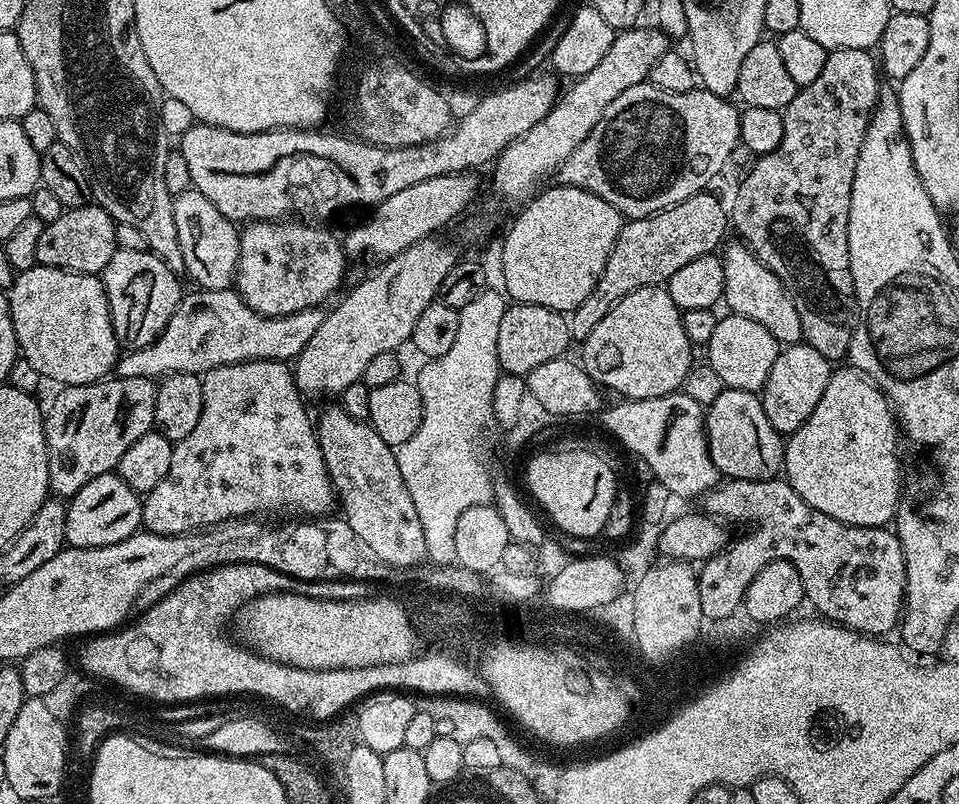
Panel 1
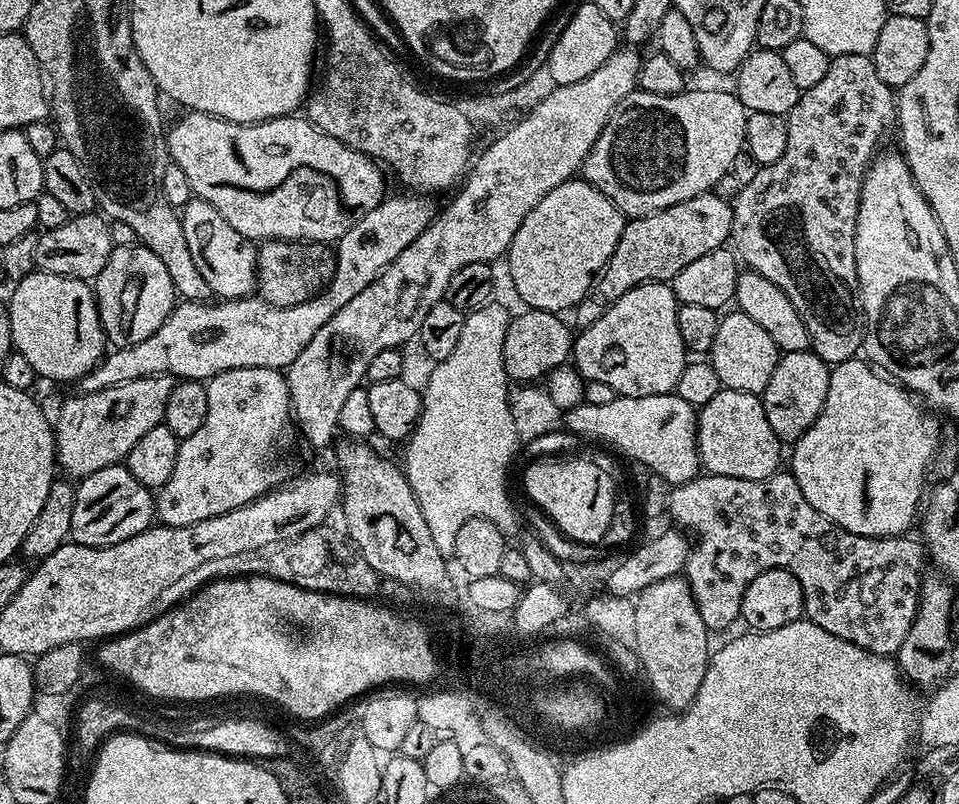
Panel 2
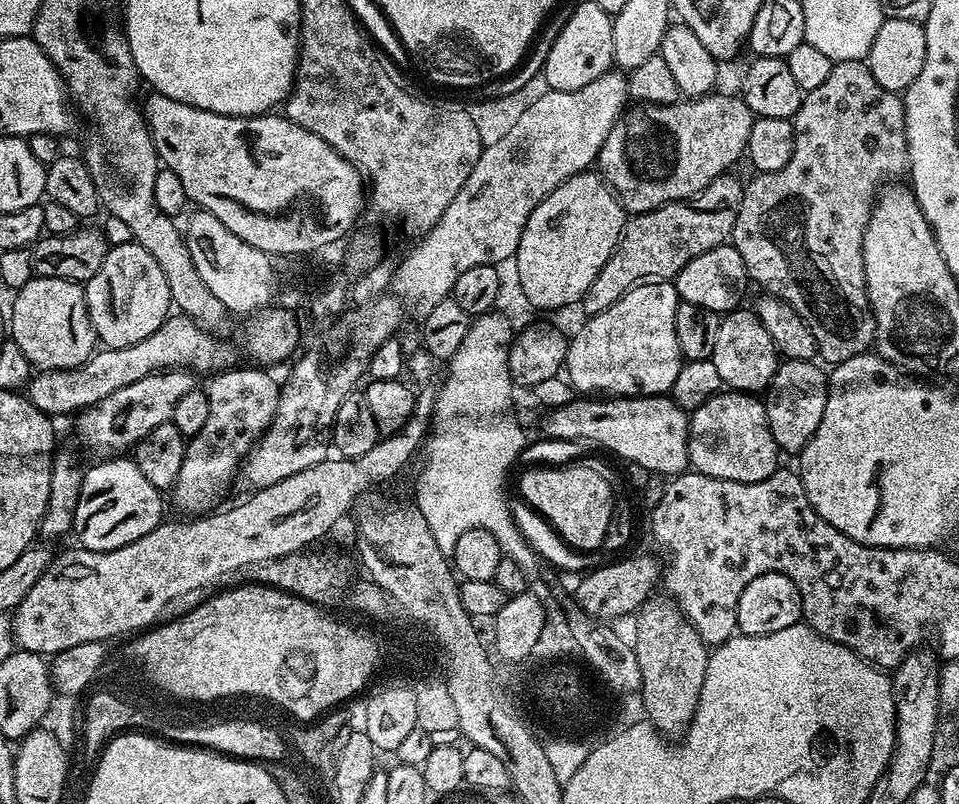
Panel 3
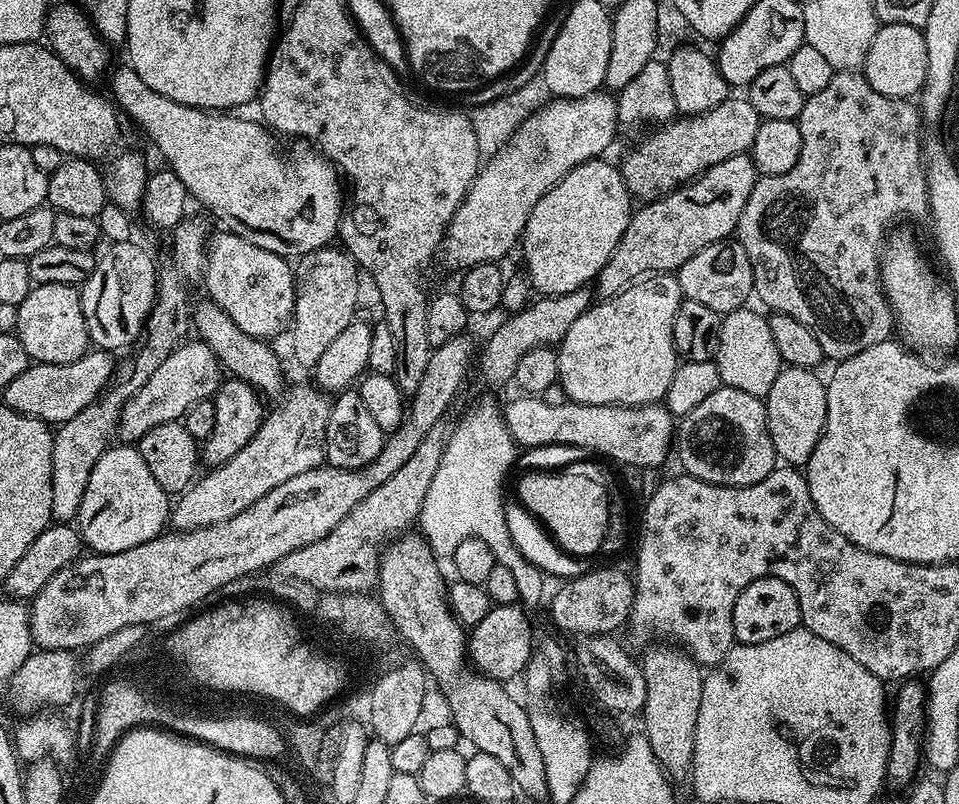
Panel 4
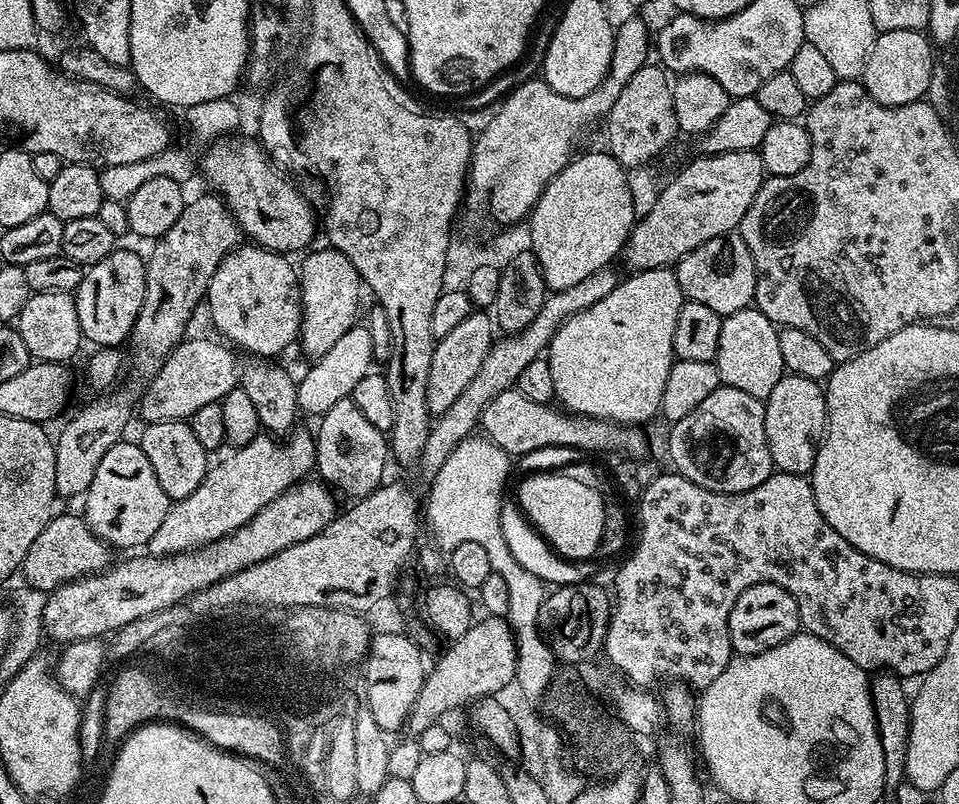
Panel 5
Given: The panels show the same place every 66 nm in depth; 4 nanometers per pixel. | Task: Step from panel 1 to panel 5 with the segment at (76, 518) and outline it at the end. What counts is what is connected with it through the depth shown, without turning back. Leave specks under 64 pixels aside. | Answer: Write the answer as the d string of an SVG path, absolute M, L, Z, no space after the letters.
M121 442L110 446L110 450L106 450L106 458L98 462L94 482L90 482L87 492L82 497L82 503L84 503L82 515L98 539L106 541L113 549L136 548L132 550L140 550L147 545L150 538L154 538L154 530L162 526L170 501L166 490L162 490L162 485L158 483L158 474L154 474L154 466L150 466L150 458L146 458L139 443L128 443Z

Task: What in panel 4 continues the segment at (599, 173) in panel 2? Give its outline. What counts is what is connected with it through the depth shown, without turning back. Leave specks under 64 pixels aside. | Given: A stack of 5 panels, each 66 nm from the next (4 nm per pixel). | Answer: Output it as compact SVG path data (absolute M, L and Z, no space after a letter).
M729 98L714 110L704 112L701 116L689 116L687 118L676 118L667 124L662 124L651 129L652 132L645 140L640 140L624 156L624 161L619 161L620 174L629 193L641 201L657 200L667 192L674 192L677 188L693 181L702 175L710 166L718 162L726 162L726 158L743 156L749 151L754 142L754 134L758 134L758 126L761 117L758 110L754 110L752 103L746 98Z

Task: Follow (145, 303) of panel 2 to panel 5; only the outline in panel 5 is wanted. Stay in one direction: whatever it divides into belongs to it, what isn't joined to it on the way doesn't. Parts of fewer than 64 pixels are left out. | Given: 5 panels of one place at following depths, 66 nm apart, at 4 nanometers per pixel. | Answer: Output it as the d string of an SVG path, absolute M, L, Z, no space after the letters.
M117 246L102 262L91 265L76 289L76 309L80 334L85 341L93 340L100 348L123 345L132 334L132 327L142 310L146 294L146 260L143 255Z

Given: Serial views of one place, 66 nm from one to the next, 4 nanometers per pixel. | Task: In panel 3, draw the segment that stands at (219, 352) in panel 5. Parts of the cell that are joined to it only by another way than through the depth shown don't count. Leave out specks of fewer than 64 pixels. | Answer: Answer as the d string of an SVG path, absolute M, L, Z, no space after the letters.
M170 368L138 378L138 382L130 382L130 386L114 390L110 398L102 398L102 402L79 413L75 417L76 436L90 451L97 452L97 457L108 458L113 454L127 453L135 449L137 442L146 438L154 426L169 423L174 414L174 406L178 406L182 394L190 394L197 384L197 377L183 368Z

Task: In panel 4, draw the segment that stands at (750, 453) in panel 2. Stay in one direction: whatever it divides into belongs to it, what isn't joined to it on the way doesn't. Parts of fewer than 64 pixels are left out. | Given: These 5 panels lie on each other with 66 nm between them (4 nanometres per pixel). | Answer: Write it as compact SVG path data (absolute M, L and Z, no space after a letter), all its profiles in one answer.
M721 386L705 398L695 410L690 410L678 424L674 436L674 456L680 459L680 464L687 475L698 478L702 482L721 484L731 488L750 486L754 482L762 482L766 474L777 467L778 457L774 450L774 442L768 429L768 409L765 401L754 394L746 394L743 390L734 390Z

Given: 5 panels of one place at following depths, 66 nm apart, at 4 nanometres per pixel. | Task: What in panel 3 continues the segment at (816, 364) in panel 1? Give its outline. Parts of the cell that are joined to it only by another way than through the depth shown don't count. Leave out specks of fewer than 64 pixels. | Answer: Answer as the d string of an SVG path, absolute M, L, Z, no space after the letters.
M784 360L777 363L774 378L768 383L762 399L770 434L774 434L774 442L781 453L799 454L806 442L810 442L814 430L818 430L828 397L828 376L823 370L819 363L811 360Z

